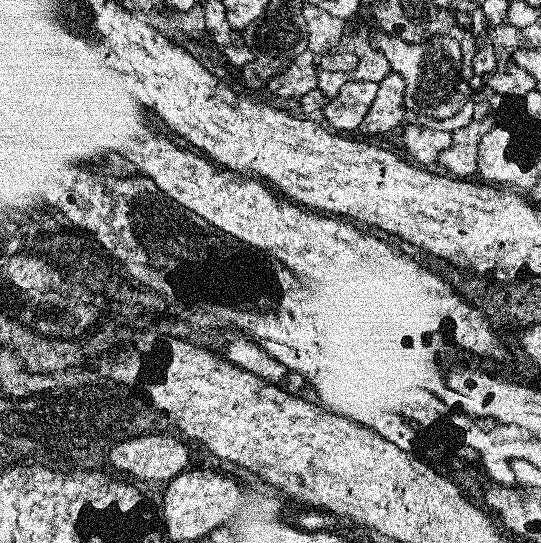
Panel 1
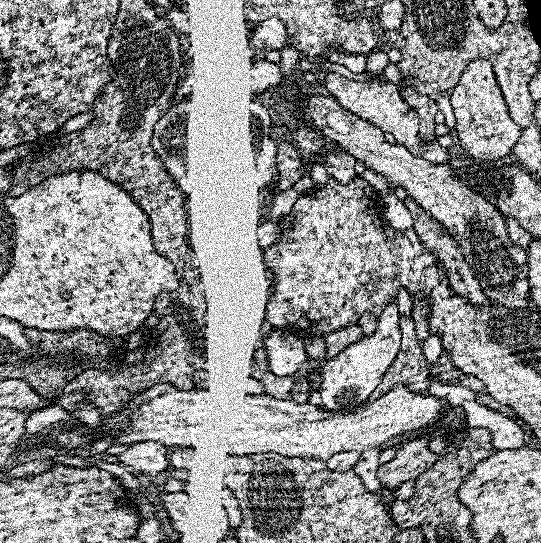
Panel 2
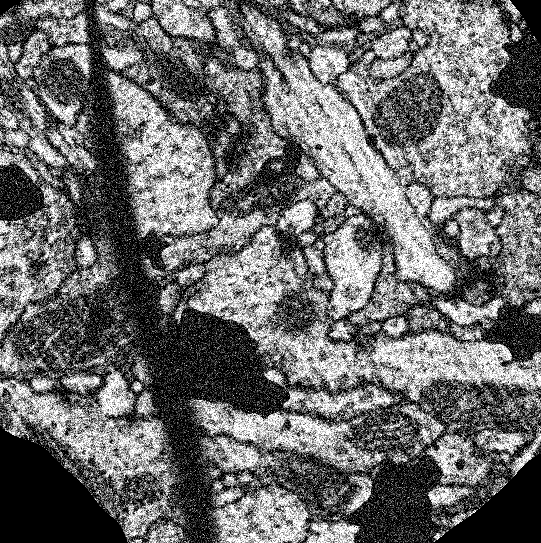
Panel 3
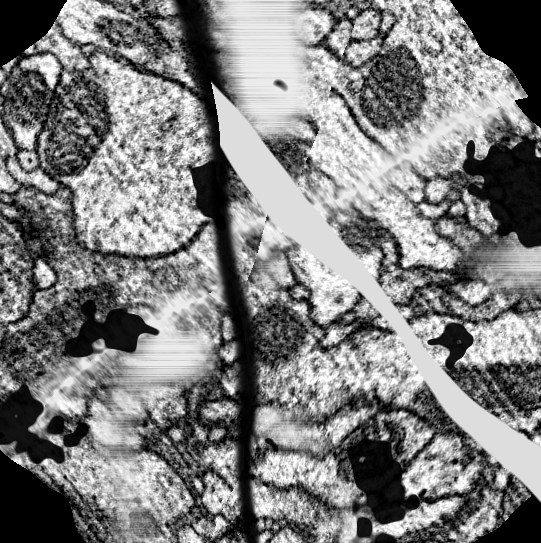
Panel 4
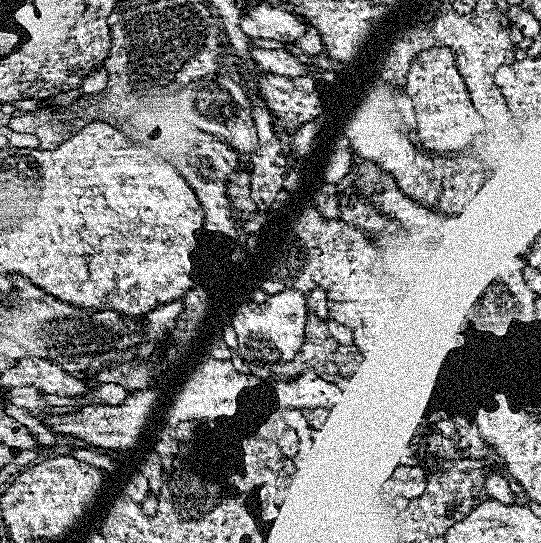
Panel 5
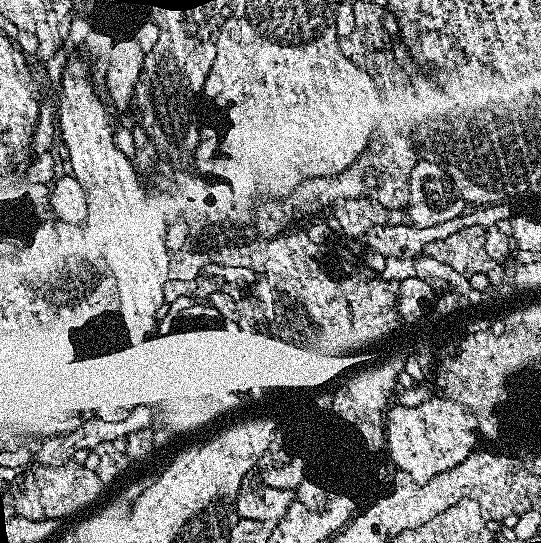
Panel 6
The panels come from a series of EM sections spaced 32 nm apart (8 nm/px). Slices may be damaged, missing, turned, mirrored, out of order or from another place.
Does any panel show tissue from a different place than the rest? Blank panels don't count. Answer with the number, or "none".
1

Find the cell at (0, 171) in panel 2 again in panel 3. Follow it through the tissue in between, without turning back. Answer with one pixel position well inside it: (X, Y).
(81, 158)

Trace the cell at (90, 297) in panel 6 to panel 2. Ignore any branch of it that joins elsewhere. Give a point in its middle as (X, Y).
(309, 542)

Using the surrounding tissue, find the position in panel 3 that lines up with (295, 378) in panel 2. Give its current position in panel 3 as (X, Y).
(322, 209)

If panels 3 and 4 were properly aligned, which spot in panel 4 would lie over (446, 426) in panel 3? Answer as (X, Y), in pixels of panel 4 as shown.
(433, 433)

